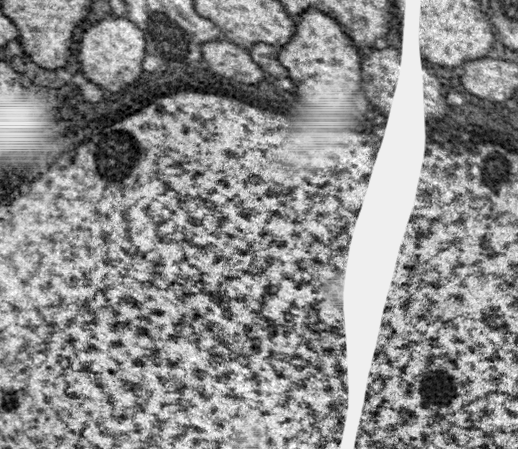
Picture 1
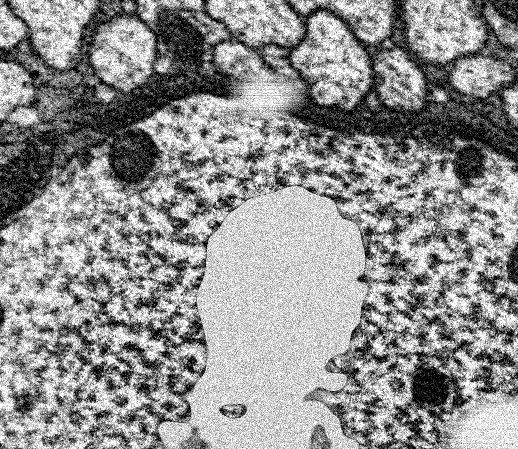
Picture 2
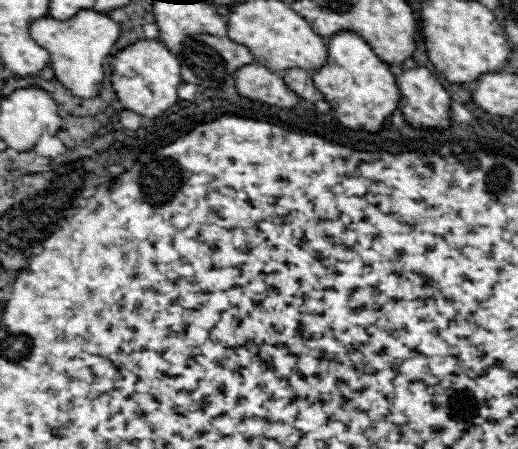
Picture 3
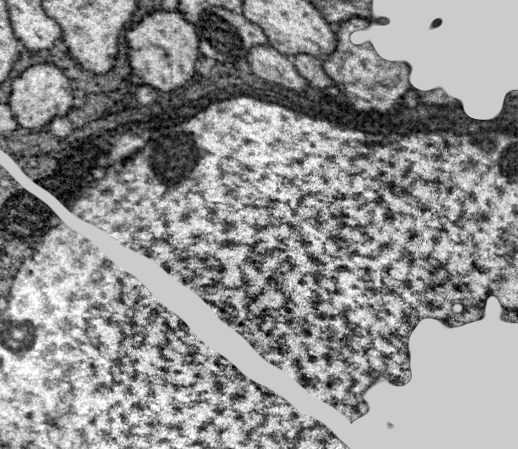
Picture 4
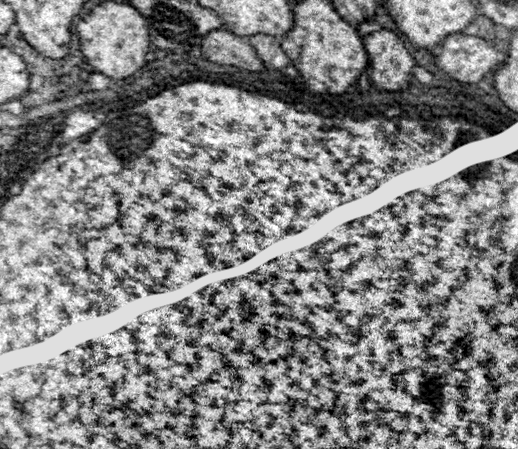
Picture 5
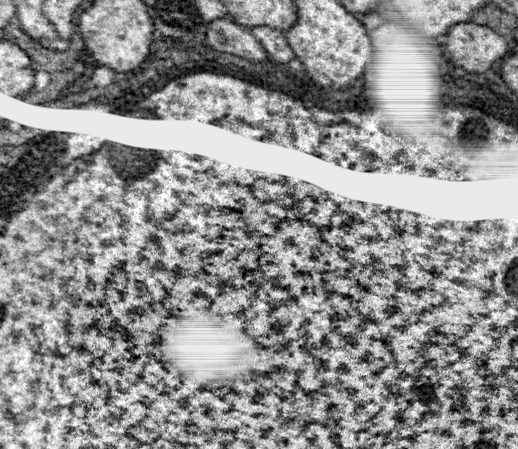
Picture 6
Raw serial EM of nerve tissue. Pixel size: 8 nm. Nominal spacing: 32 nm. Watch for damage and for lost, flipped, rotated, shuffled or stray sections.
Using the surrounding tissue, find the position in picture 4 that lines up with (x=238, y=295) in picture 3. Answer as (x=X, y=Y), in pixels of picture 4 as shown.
(x=252, y=272)

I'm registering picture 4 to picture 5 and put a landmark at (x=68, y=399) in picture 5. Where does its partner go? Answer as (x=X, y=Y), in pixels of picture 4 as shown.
(x=99, y=414)

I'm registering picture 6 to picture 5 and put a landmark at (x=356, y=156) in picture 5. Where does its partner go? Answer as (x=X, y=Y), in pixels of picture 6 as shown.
(x=363, y=150)

